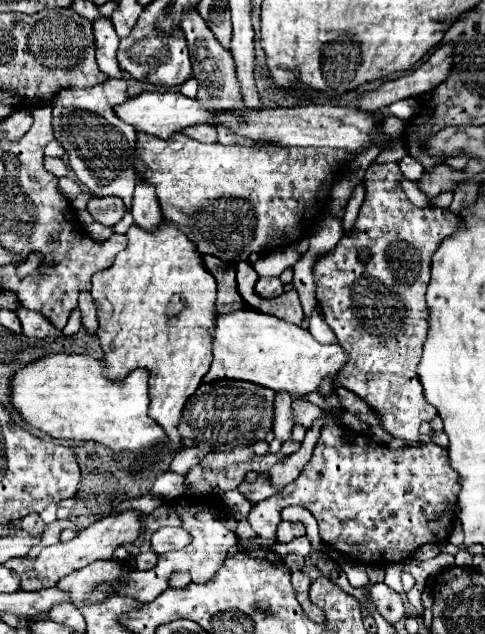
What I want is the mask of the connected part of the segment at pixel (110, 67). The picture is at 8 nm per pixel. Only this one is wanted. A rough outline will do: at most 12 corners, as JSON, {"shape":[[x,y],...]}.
{"shape":[[110,18],[94,20],[96,60],[110,78],[124,78],[116,64],[120,38]]}

